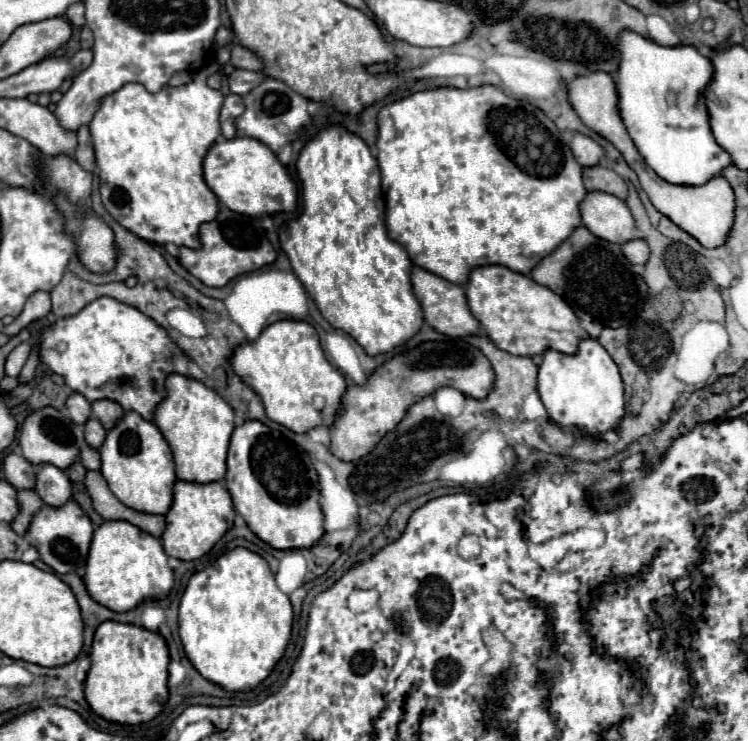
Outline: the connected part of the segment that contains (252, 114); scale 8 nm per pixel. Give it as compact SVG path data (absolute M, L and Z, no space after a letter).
M267 78L259 86L255 86L251 92L247 92L247 96L243 96L243 104L245 104L245 112L235 118L237 134L255 138L267 144L273 152L277 152L281 146L295 140L299 128L307 126L311 120L307 112L307 98L299 96L287 84L275 78Z

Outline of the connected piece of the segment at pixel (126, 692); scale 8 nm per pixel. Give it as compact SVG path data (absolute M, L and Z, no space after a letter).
M101 622L91 646L91 668L85 678L85 698L93 712L119 724L141 724L155 718L169 698L169 650L159 632L121 622Z

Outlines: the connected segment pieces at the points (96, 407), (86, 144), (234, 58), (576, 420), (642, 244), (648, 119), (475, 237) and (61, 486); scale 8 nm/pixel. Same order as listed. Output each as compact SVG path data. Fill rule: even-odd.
M95 400L91 404L91 410L93 410L93 416L99 418L99 422L109 430L115 426L115 422L123 416L123 408L119 408L119 404L115 404L113 400Z
M87 126L77 130L77 148L75 148L73 158L83 170L87 170L87 172L95 170L95 152L93 152L93 144L91 144L91 136L89 136Z
M235 44L233 50L231 50L231 66L233 68L243 68L243 70L253 70L253 72L259 72L263 68L261 60L253 52L245 50L239 44Z
M595 338L579 340L575 354L545 350L537 372L537 392L549 412L549 418L567 430L603 434L607 430L615 430L625 416L619 368Z
M629 240L629 242L621 244L621 248L623 248L623 256L631 264L639 264L639 266L643 266L647 262L649 254L651 254L651 250L649 250L645 240Z
M619 32L619 70L615 76L617 92L619 92L619 116L639 148L639 154L647 160L647 164L667 182L685 184L685 186L701 186L713 176L719 176L723 168L731 166L731 156L715 142L707 108L701 108L697 102L701 100L701 92L709 84L713 76L711 60L697 52L693 46L661 46L653 40L639 36L637 32Z
M439 86L433 90L419 90L413 92L401 100L395 100L391 104L385 104L377 114L377 162L381 170L381 188L387 202L385 222L387 232L393 240L401 242L407 250L409 244L409 258L413 264L439 274L441 278L453 282L453 284L465 284L469 278L471 268L485 266L485 264L501 264L515 272L529 274L529 270L547 254L551 254L579 224L579 204L585 198L587 190L583 186L579 164L573 160L571 150L561 138L561 132L557 132L557 126L539 110L539 108L525 108L515 98L507 96L499 86L475 86L475 88L451 88L451 86Z
M39 464L35 470L35 492L49 506L61 506L71 500L71 480L53 464Z

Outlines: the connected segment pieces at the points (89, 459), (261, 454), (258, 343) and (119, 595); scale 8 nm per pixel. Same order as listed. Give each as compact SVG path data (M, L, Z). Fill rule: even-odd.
M85 446L83 452L79 454L81 458L81 464L87 468L87 470L99 470L101 468L101 460L99 460L99 452L91 446Z
M259 420L235 426L227 454L225 486L247 526L273 548L311 548L325 532L313 462L297 444L269 430Z
M279 320L269 324L257 340L239 344L229 364L233 372L261 396L267 418L293 432L331 426L347 388L341 372L327 362L315 328L305 320Z
M125 520L103 522L91 538L91 548L85 564L85 586L95 602L115 612L127 612L143 600L165 598L173 588L173 570L167 564L167 554L161 540L127 524Z

